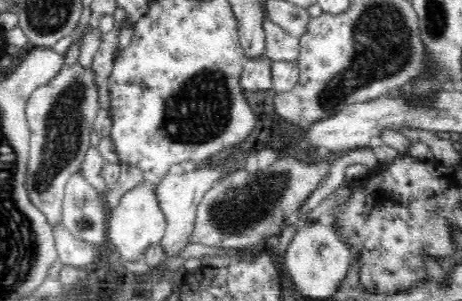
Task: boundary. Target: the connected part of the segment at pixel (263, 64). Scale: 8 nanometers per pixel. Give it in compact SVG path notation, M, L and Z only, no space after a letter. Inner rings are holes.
M263 54L256 58L249 58L243 63L243 71L241 71L241 79L239 84L245 91L271 91L273 90L273 82L271 81L271 65L273 60Z

